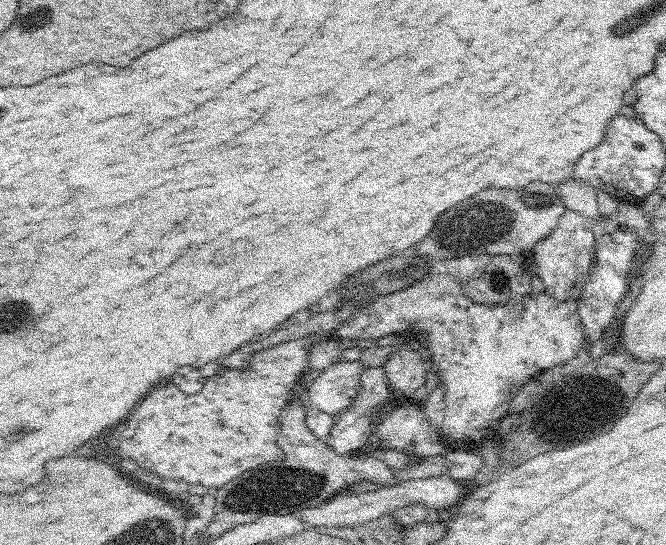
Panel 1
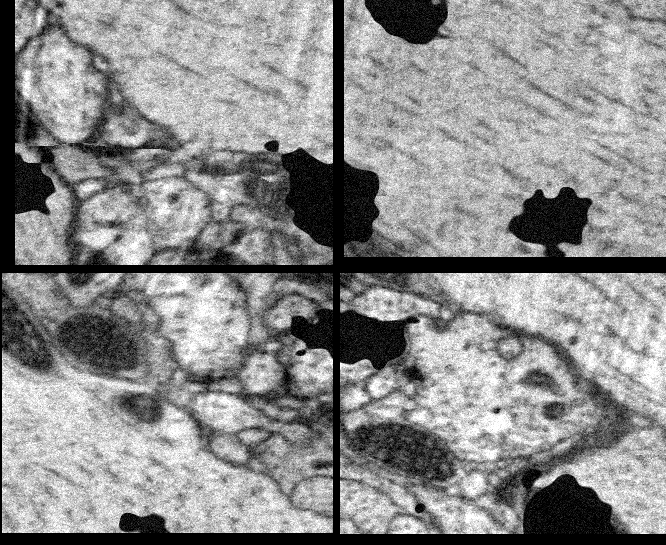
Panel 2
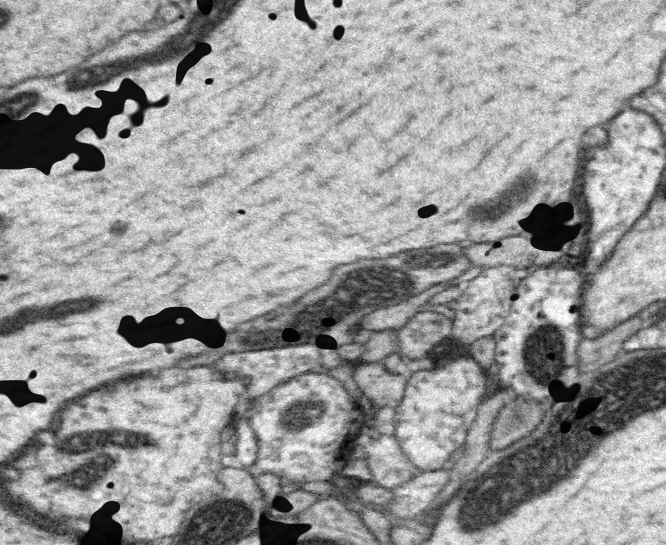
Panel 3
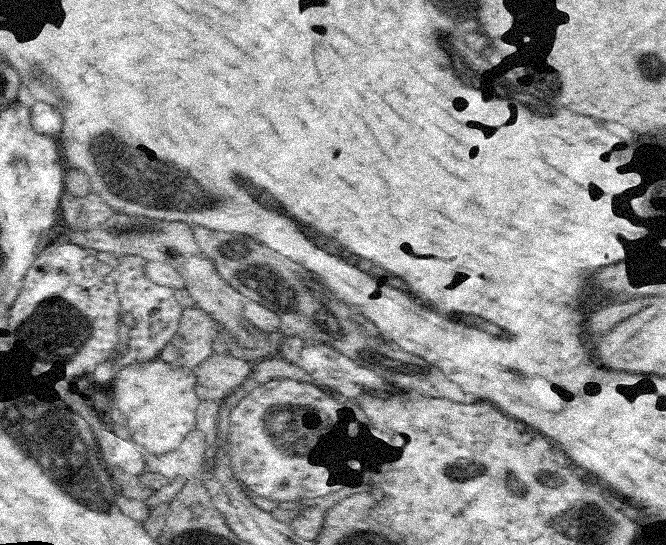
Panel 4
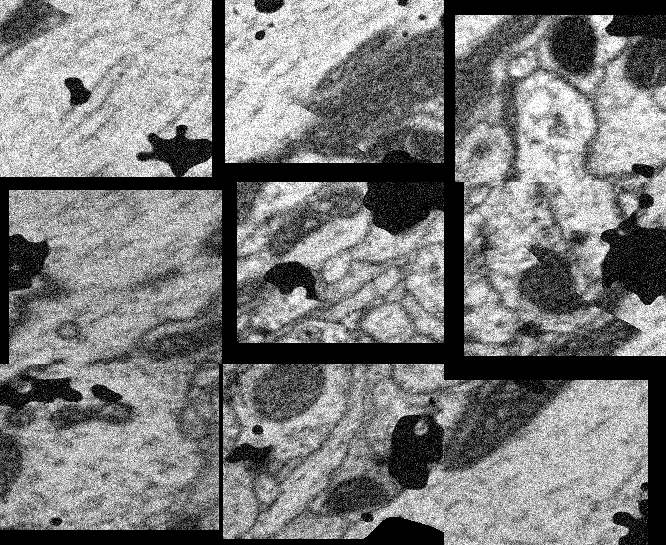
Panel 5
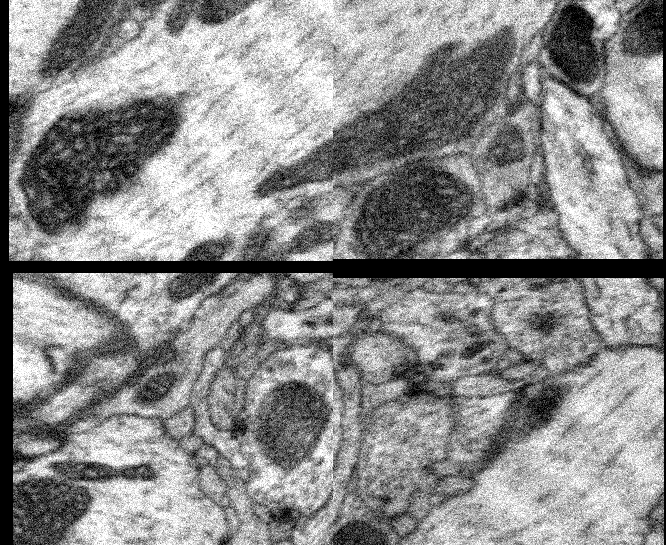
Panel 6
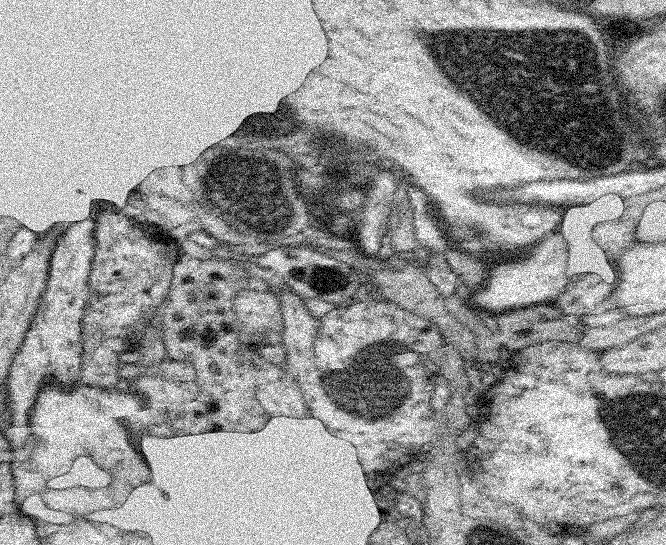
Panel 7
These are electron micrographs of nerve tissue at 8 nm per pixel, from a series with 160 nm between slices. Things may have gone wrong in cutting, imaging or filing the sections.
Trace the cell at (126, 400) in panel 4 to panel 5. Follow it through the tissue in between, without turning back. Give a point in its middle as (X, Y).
(421, 374)

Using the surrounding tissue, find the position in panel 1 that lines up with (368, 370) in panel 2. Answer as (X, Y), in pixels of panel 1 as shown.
(319, 414)

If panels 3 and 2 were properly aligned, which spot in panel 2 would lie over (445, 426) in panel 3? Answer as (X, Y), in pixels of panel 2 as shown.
(188, 342)

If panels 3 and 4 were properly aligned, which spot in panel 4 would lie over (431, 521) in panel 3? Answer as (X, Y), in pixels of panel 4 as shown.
(123, 495)

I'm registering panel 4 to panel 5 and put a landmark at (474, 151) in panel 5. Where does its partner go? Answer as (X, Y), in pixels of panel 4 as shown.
(98, 202)

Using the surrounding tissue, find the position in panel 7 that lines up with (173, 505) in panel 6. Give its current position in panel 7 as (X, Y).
(506, 432)

